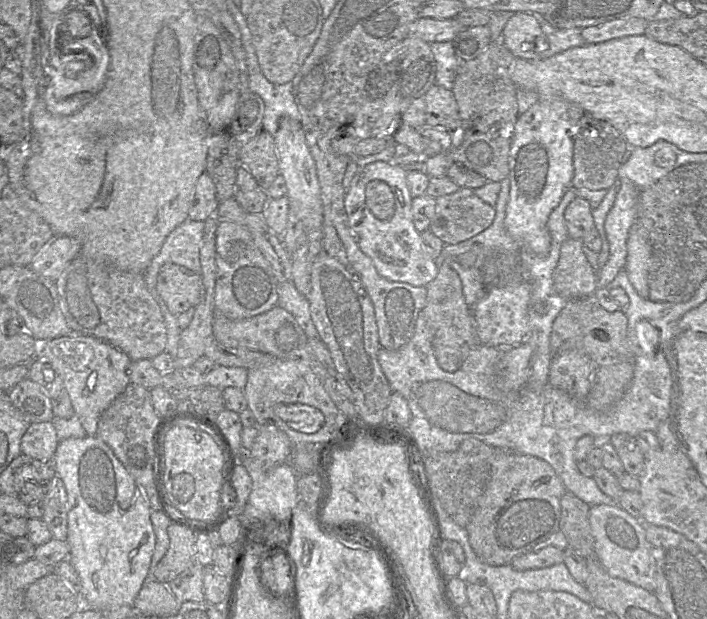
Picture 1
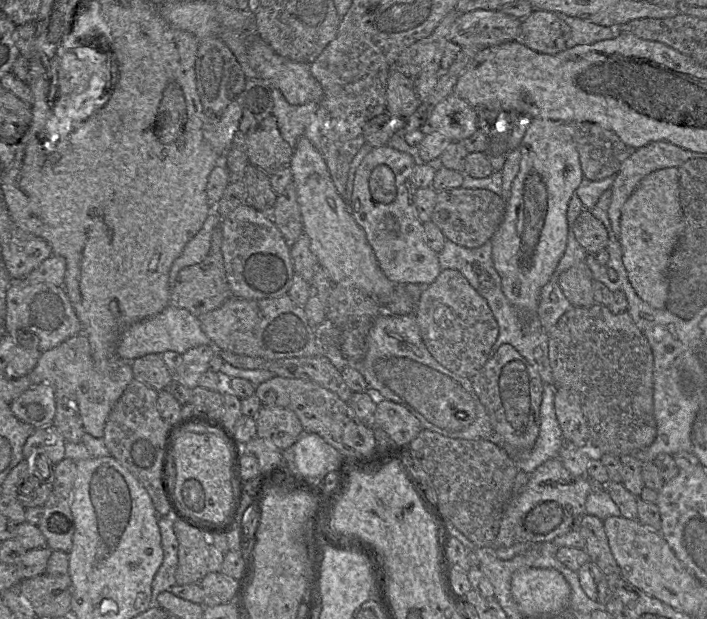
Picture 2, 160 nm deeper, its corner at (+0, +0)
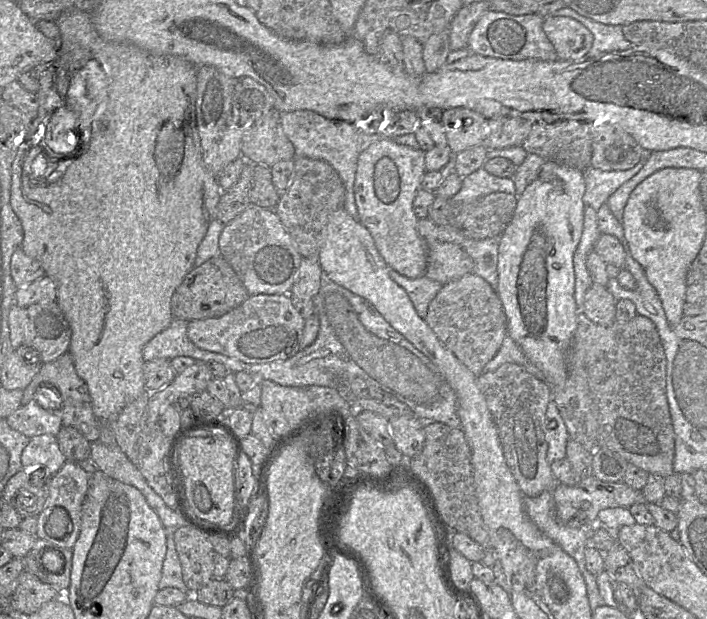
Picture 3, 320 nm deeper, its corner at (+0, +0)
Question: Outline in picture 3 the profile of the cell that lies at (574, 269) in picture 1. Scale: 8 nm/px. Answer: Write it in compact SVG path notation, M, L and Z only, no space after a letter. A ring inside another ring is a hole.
M593 283L585 294L581 312L594 323L610 326L617 321L616 304L617 300L607 286Z

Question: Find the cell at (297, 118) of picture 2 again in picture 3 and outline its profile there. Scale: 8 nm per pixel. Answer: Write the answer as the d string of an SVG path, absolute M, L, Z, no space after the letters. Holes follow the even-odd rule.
M306 110L280 113L279 118L285 136L294 147L295 157L326 161L338 173L345 187L344 209L352 218L359 220L354 194L358 157L371 144L387 138L378 134L365 134L351 123L329 120Z

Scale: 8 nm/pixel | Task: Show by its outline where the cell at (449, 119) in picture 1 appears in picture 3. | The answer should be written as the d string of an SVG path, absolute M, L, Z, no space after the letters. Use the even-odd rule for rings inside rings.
M467 108L442 111L441 122L448 146L454 154L483 144L489 132L489 119Z

